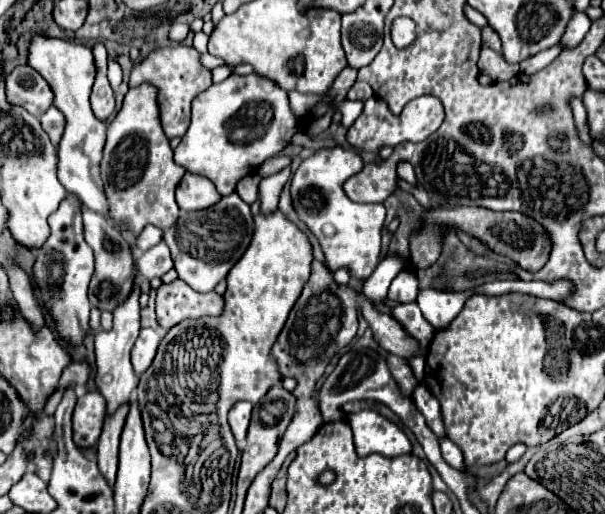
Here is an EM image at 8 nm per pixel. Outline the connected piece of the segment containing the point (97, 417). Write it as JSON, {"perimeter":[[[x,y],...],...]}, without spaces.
{"perimeter":[[[89,391],[85,397],[77,399],[73,411],[73,441],[77,447],[95,447],[101,435],[107,403],[99,391]]]}

